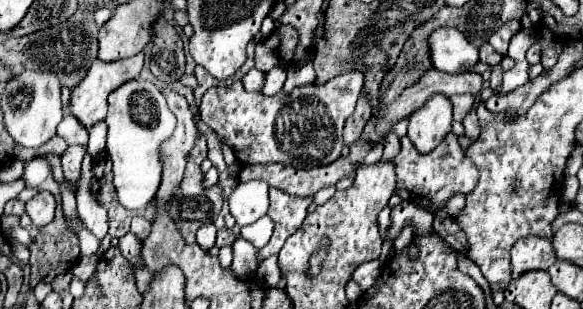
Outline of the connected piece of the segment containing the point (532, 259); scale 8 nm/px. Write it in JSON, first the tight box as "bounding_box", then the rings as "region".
{"bounding_box":[511,237,555,277],"region":[[[523,237],[511,249],[511,269],[513,277],[531,269],[549,269],[555,263],[555,253],[551,251],[551,239],[543,237]]]}

